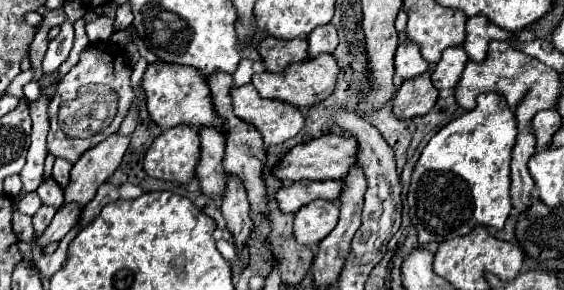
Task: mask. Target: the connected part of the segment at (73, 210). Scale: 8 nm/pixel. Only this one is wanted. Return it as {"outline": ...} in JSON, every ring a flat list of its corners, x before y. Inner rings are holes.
{"outline":[[66,205,62,209,58,209,58,213,54,215,52,223,46,227,46,231,38,237,36,245,40,249,40,253,44,253,44,249,50,245,50,243,56,243,60,241,76,223,78,223,78,215,80,215,80,207,76,205]]}

